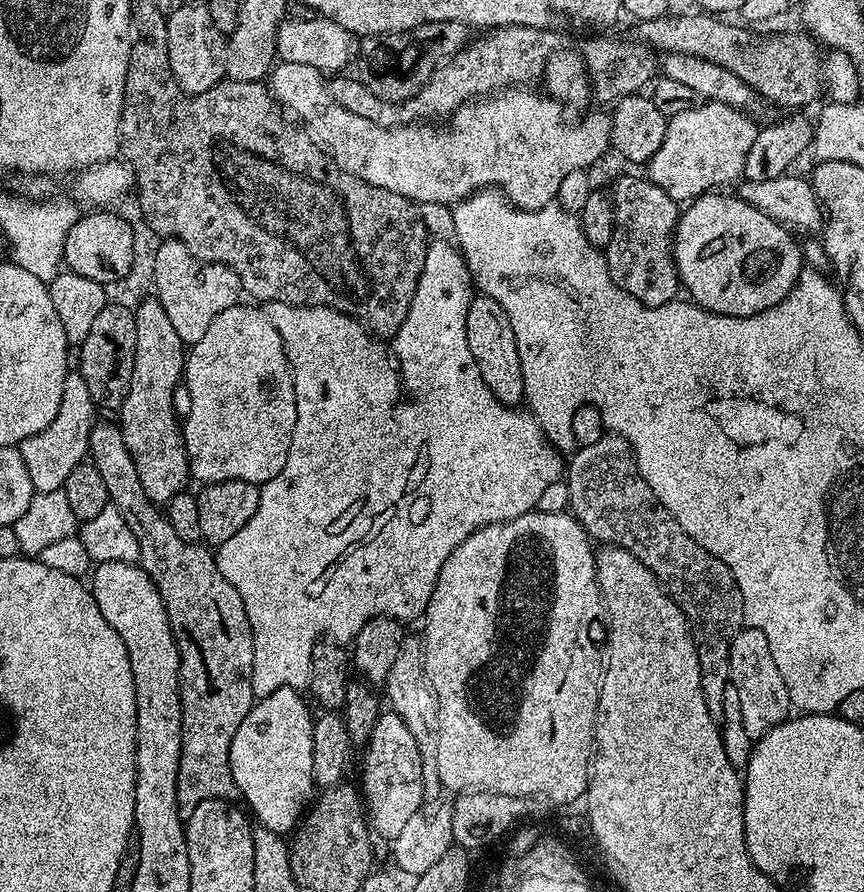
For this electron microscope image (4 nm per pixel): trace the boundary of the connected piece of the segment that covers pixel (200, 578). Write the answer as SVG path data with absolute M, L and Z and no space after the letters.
M200 564L200 570L174 570L174 572L176 572L176 574L172 574L174 578L162 580L159 585L158 582L154 582L154 586L158 590L162 602L174 602L174 604L166 605L166 618L172 627L172 637L180 655L180 761L178 762L176 774L176 811L180 813L181 817L186 818L202 802L207 800L231 801L237 795L236 784L232 781L231 773L228 771L228 751L230 750L230 742L234 738L242 718L248 716L248 712L252 709L254 703L252 694L252 631L248 625L242 598L222 578L220 572L217 576L212 576L206 568L202 568L202 564Z

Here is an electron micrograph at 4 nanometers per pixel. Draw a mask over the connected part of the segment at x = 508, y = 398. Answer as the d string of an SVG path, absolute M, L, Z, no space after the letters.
M477 295L468 303L466 342L474 356L474 366L485 387L499 404L516 406L524 400L524 379L519 368L518 348L503 311L491 298Z

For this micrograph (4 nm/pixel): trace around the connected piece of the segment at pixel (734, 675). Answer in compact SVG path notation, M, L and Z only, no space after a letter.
M747 626L741 629L728 641L728 678L734 694L738 694L738 707L742 709L742 726L746 726L746 734L759 738L789 719L790 705L782 674L778 674L774 658L770 658L766 634Z

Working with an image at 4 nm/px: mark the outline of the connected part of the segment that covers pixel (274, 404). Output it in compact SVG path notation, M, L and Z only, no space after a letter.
M237 302L234 307L222 310L222 314L218 314L218 318L214 318L214 322L210 322L206 334L202 334L202 338L198 338L198 342L191 345L186 352L182 387L190 394L190 410L182 420L182 439L184 450L188 453L188 471L191 479L200 480L201 485L221 484L226 480L241 480L253 486L262 485L280 473L284 465L285 451L290 446L290 438L296 421L296 395L294 394L292 372L288 369L288 359L284 353L282 338L278 334L278 330L274 330L267 315L259 307L256 308L247 308L244 302Z

